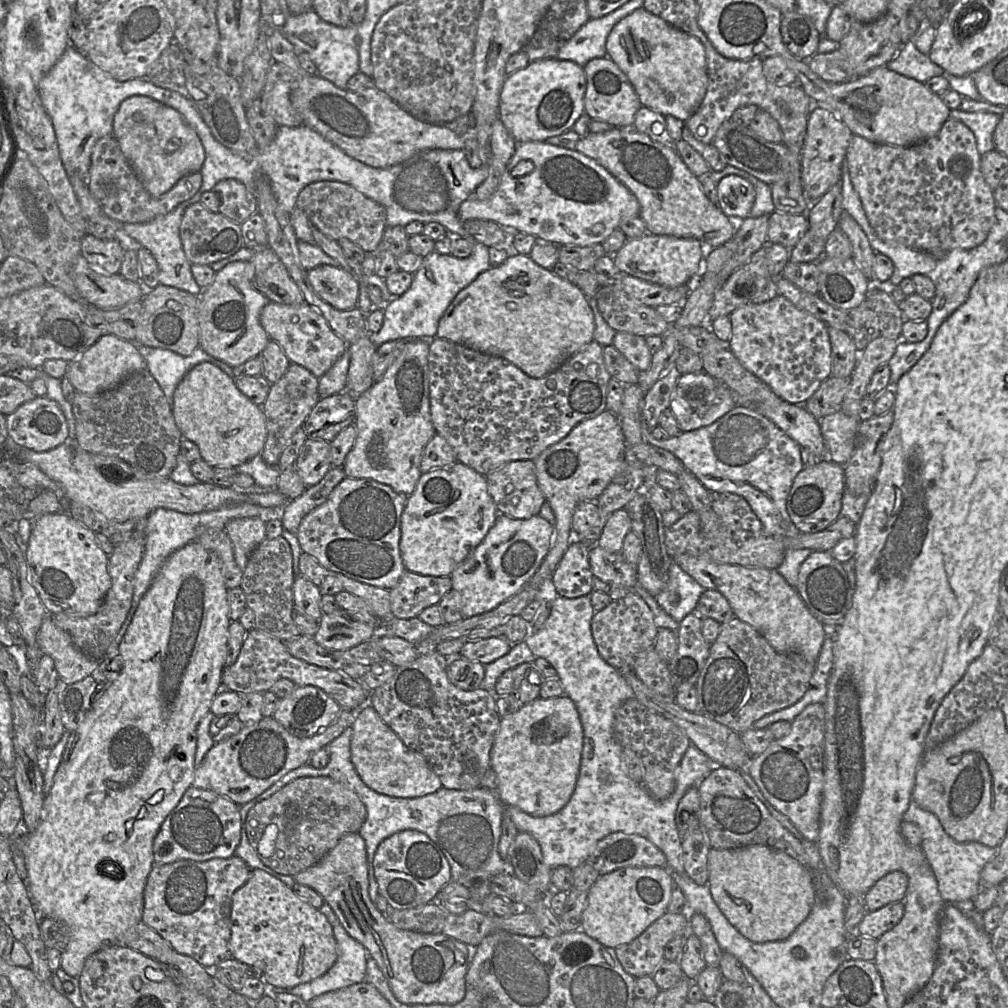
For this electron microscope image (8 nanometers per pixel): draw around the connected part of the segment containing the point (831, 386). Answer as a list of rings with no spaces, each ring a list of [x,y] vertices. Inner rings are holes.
[[[835,377],[825,379],[816,392],[805,402],[806,409],[817,419],[840,410],[841,403],[849,389],[851,377]]]

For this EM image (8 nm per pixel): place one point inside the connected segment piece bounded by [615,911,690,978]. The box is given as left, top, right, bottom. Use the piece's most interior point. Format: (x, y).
(641, 957)

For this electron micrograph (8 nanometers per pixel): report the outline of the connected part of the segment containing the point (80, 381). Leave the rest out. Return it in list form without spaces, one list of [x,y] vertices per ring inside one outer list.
[[[102,335],[93,345],[69,363],[65,376],[75,391],[97,395],[120,384],[129,375],[146,369],[146,362],[136,348],[136,343],[114,335]]]

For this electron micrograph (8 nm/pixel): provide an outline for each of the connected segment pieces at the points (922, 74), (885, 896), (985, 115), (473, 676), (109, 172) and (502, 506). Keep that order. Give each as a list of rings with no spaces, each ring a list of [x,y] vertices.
[[[913,40],[907,41],[886,67],[922,83],[932,77],[944,75],[944,70],[933,63],[928,54],[918,51]]]
[[[893,871],[880,878],[864,895],[867,911],[876,911],[892,902],[901,902],[906,896],[908,876]]]
[[[950,110],[950,117],[964,123],[974,134],[980,155],[994,149],[993,134],[1000,120],[1000,115],[992,112],[966,112]]]
[[[459,655],[449,658],[451,660],[447,667],[447,676],[454,686],[464,691],[473,691],[480,688],[484,678],[484,665]]]
[[[113,135],[104,136],[95,143],[87,178],[88,189],[103,214],[121,225],[146,223],[173,211],[179,204],[192,198],[200,189],[201,184],[202,175],[199,172],[190,173],[182,177],[162,196],[157,198],[151,196],[123,155]]]
[[[533,460],[510,461],[489,473],[486,479],[499,514],[513,519],[539,515],[546,499],[538,486]]]

